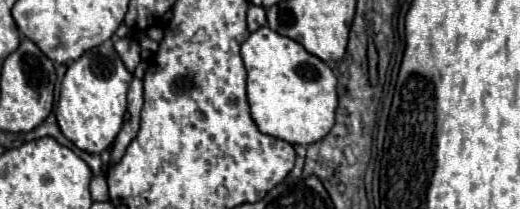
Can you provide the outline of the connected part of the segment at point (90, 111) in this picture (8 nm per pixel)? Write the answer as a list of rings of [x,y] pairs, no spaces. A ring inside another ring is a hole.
[[[100,44],[82,54],[68,66],[60,86],[54,113],[62,134],[80,150],[86,150],[90,154],[102,154],[104,150],[108,150],[124,124],[126,92],[130,80],[132,74],[126,70],[120,56],[110,44]]]

